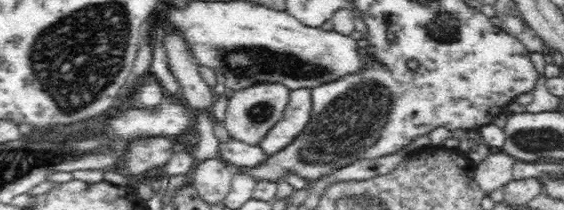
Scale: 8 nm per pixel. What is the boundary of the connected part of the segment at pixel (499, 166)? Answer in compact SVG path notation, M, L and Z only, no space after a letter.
M503 152L491 153L483 162L476 164L474 180L481 192L488 194L513 180L516 159Z

